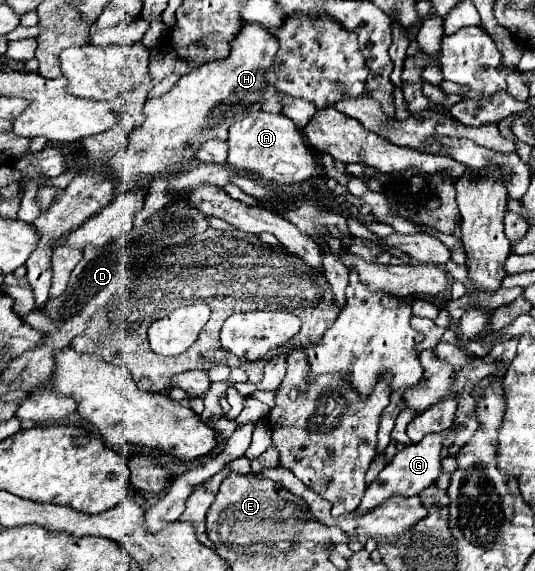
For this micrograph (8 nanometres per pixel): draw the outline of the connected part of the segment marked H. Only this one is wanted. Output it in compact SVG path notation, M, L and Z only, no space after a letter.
M243 21L243 27L231 41L229 57L207 63L191 75L183 75L171 91L145 101L145 121L133 129L127 147L109 159L109 173L125 183L151 179L157 173L177 173L181 165L195 159L195 149L203 141L225 141L227 129L233 123L261 109L261 105L277 93L277 69L273 65L277 45L277 37L265 27Z

